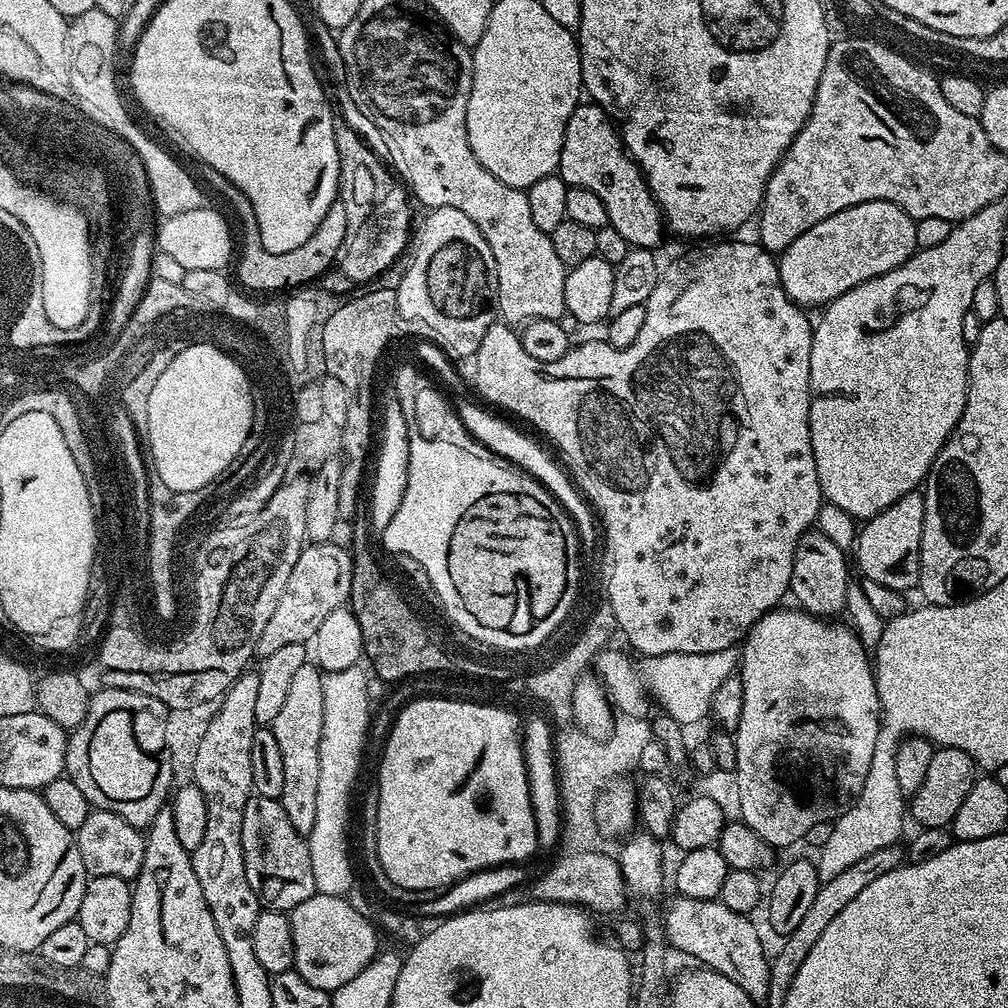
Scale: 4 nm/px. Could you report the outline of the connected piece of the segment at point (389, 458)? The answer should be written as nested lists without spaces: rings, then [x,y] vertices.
[[[388,382],[382,388],[382,404],[384,414],[382,416],[382,440],[378,442],[376,451],[379,454],[374,458],[374,476],[368,498],[369,512],[371,514],[369,537],[380,538],[390,522],[390,518],[397,512],[405,496],[405,486],[409,478],[409,438],[406,426],[405,414],[402,412],[401,400],[397,396],[395,383]]]

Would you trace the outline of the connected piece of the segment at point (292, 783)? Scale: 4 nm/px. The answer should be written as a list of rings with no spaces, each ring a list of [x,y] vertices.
[[[315,663],[302,665],[286,693],[286,703],[270,726],[282,753],[282,767],[285,768],[279,802],[282,810],[286,810],[286,818],[293,823],[294,830],[305,838],[314,830],[314,817],[318,814],[318,773],[322,770],[318,750],[322,738],[323,681],[321,669]]]

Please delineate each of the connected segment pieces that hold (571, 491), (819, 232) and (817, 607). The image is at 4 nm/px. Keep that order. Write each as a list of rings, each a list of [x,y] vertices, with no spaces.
[[[470,400],[457,402],[457,416],[463,422],[467,432],[480,444],[495,453],[499,459],[506,460],[521,471],[525,471],[532,479],[539,481],[568,513],[577,531],[579,543],[597,543],[596,532],[598,536],[598,528],[595,515],[583,495],[577,490],[567,471],[558,462],[557,465],[530,437],[520,432],[504,419],[492,414],[490,412],[492,411],[491,409],[484,408]]]
[[[885,200],[862,202],[858,206],[850,206],[822,222],[818,226],[810,226],[806,234],[802,234],[779,257],[780,281],[786,294],[796,304],[809,306],[817,304],[823,306],[834,298],[846,294],[854,286],[866,282],[875,276],[886,274],[894,270],[902,262],[909,260],[913,252],[917,251],[914,230],[916,221],[904,213],[901,208]]]
[[[809,530],[805,532],[804,537],[798,542],[794,550],[794,570],[790,574],[790,596],[803,611],[809,612],[812,616],[821,618],[836,618],[843,608],[848,604],[848,590],[850,581],[848,581],[848,564],[844,561],[846,556],[845,549],[834,546],[826,534],[819,530]]]

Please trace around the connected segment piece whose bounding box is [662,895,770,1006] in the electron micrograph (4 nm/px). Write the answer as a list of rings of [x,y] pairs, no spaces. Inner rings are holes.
[[[677,895],[662,913],[664,939],[677,952],[693,956],[696,962],[713,972],[730,978],[757,1006],[767,1005],[770,990],[770,956],[764,953],[764,940],[760,932],[742,912],[730,910],[719,898],[703,900]]]

